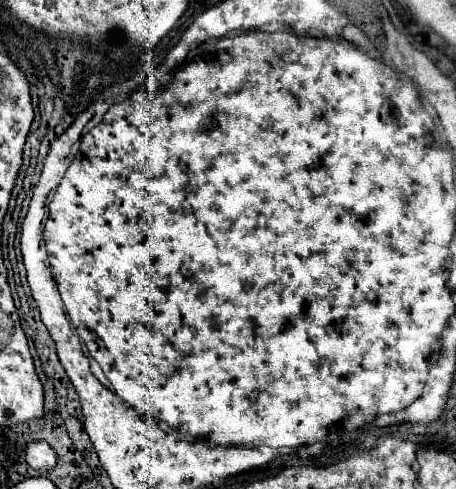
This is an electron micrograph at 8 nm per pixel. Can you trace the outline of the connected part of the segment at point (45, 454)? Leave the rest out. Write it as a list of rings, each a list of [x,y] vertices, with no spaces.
[[[34,441],[26,445],[26,463],[38,471],[50,471],[56,465],[58,457],[46,441]]]

